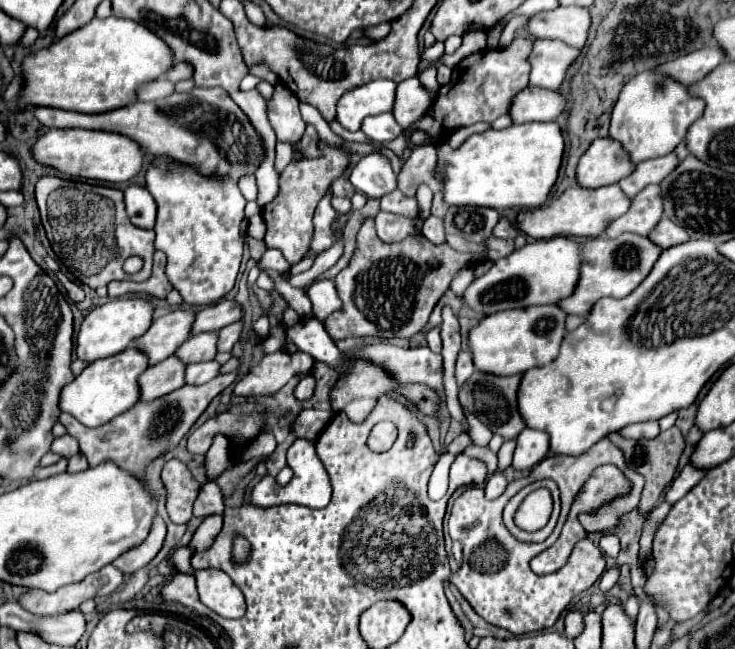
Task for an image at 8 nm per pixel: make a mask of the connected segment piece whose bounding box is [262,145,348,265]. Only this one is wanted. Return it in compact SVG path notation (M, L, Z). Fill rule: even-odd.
M322 145L322 147L324 147L324 157L320 157L320 159L312 159L308 163L290 161L290 165L280 175L278 195L274 197L274 201L270 201L262 209L262 219L266 223L264 243L268 249L272 249L272 247L280 249L290 265L296 265L298 261L302 261L302 257L306 257L306 253L310 251L310 243L312 243L312 235L314 235L312 217L314 217L316 205L324 197L324 193L332 185L332 181L348 165L346 149L330 149L328 145Z

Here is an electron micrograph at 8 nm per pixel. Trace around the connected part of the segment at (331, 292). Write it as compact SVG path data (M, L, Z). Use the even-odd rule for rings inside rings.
M328 279L314 281L310 289L306 291L306 295L312 301L314 316L320 321L335 312L336 309L340 309L340 299L338 299L334 281L328 281Z

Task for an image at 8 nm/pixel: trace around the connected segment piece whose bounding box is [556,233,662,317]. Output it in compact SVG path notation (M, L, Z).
M624 233L616 239L604 239L604 237L594 237L588 239L586 243L580 245L580 255L582 255L582 267L580 267L580 277L576 283L576 289L572 295L560 299L556 305L568 313L568 315L582 315L586 317L592 305L602 299L602 297L626 297L632 293L652 271L654 263L658 261L662 249L654 245L648 237L640 237L634 233Z

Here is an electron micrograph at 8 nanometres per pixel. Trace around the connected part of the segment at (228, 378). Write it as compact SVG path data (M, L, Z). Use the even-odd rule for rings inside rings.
M230 373L230 375L218 375L204 385L184 385L152 403L136 403L126 413L114 417L110 423L100 427L80 425L80 421L70 417L68 413L62 413L58 421L66 427L68 435L78 439L80 453L86 455L90 465L98 465L104 459L112 459L122 469L130 469L130 473L144 475L146 463L150 463L152 459L160 457L166 451L172 451L180 443L180 439L190 431L196 419L204 413L210 401L218 393L222 393L234 381L234 377L236 373Z

